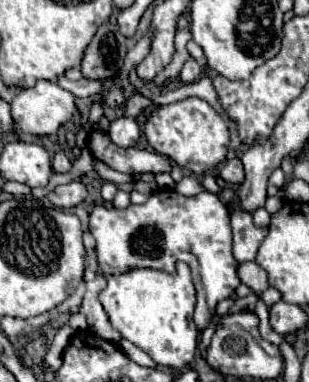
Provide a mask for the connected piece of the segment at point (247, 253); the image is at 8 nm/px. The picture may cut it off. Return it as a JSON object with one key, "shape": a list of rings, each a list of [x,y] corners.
{"shape":[[[231,202],[231,228],[233,228],[233,256],[237,262],[255,260],[255,254],[267,234],[267,228],[257,228],[251,214]]]}

